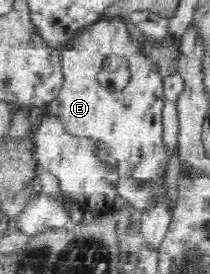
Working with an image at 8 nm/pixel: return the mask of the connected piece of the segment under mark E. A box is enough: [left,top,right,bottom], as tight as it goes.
[46,18,173,248]

